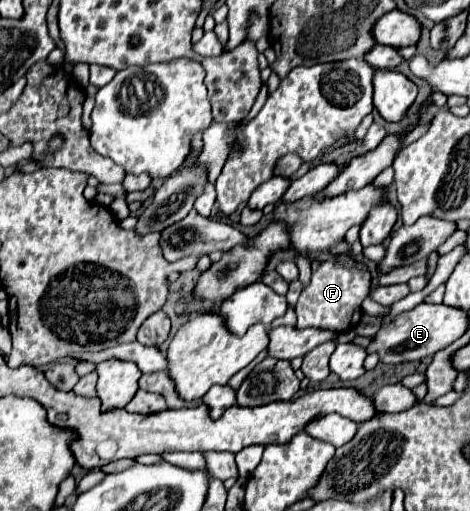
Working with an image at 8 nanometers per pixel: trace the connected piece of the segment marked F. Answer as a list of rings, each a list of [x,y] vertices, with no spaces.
[[[334,260],[322,262],[310,278],[310,284],[304,286],[298,302],[296,302],[296,314],[298,314],[298,328],[320,328],[320,330],[332,330],[332,332],[348,332],[358,326],[362,320],[362,302],[368,296],[370,288],[370,272],[364,262],[356,262],[356,266],[350,270],[348,266],[340,266]]]

